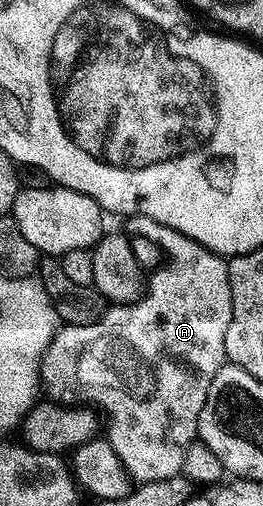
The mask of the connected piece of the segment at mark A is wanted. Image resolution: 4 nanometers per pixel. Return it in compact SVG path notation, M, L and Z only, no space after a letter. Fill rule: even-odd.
M132 215L125 220L125 230L131 236L139 235L148 237L148 241L156 241L160 245L163 256L174 258L174 279L154 279L149 280L149 290L143 294L137 303L125 305L107 306L105 313L92 325L80 325L76 327L59 326L58 332L54 334L53 341L48 345L48 349L42 355L42 365L40 368L40 383L51 400L63 405L93 405L95 408L107 411L111 415L110 432L108 438L112 449L116 449L116 455L120 457L124 469L129 473L131 480L135 484L151 483L152 481L164 481L173 475L182 474L184 465L184 453L195 442L198 433L198 418L200 409L204 409L204 401L208 397L208 389L216 377L216 373L227 362L226 350L224 349L224 333L228 333L228 325L232 321L232 289L228 281L227 260L221 255L214 254L207 247L201 247L196 241L184 237L176 229L168 229L168 225L160 225L160 221L152 221L152 217L143 215Z

